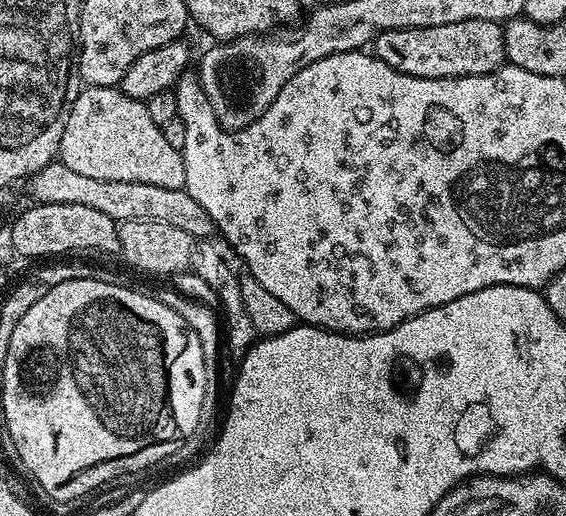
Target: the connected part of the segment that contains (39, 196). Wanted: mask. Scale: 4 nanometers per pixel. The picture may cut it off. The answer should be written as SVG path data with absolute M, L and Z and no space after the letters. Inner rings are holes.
M60 161L44 165L35 175L29 176L31 200L34 203L55 203L56 205L85 205L112 217L114 222L160 221L164 225L176 225L184 229L195 241L206 241L215 234L212 217L204 213L200 204L184 189L163 189L160 185L144 185L144 181L100 181L68 169Z

